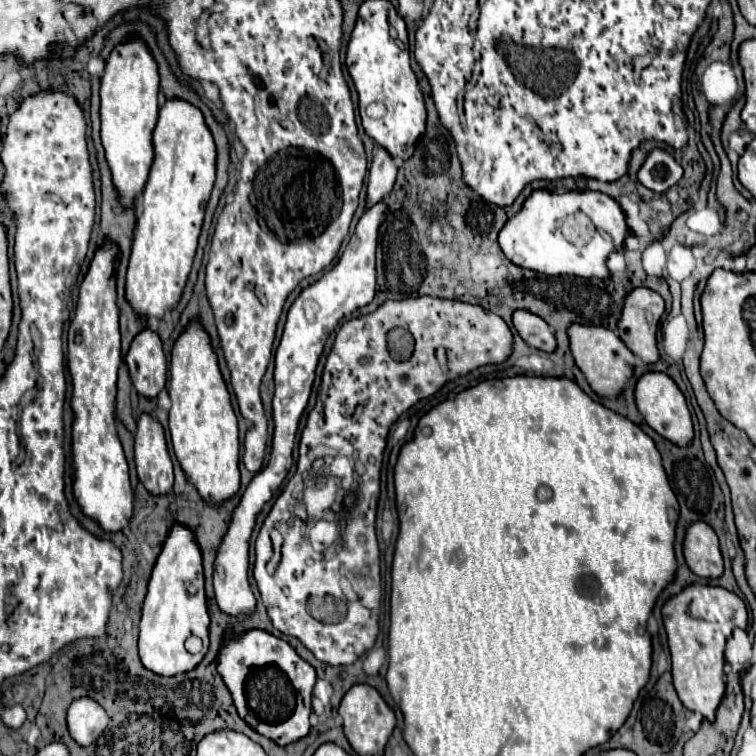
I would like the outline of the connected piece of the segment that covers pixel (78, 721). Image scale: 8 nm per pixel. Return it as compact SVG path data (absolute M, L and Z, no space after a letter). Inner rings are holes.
M91 698L75 700L67 712L67 728L79 746L91 746L107 728L109 716Z

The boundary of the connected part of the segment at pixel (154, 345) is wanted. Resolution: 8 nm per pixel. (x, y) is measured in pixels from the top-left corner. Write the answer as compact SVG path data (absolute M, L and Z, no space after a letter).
M149 328L139 332L125 356L125 366L129 370L135 390L145 398L155 398L165 388L167 362L163 354L161 340Z

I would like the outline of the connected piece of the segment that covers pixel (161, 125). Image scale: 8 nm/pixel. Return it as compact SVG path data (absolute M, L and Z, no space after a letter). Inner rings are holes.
M167 100L163 104L159 112L159 122L153 132L153 146L155 146L155 160L149 172L147 186L143 190L143 212L141 216L137 216L137 232L125 280L125 298L137 316L161 320L167 310L179 304L191 272L193 256L197 250L197 238L203 224L203 212L215 182L217 150L213 144L213 136L203 122L203 114L185 100Z

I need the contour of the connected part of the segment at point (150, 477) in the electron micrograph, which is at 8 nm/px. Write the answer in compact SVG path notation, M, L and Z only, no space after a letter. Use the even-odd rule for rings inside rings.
M141 414L135 432L135 466L139 482L149 494L169 494L173 488L173 464L167 452L165 432L157 420Z

